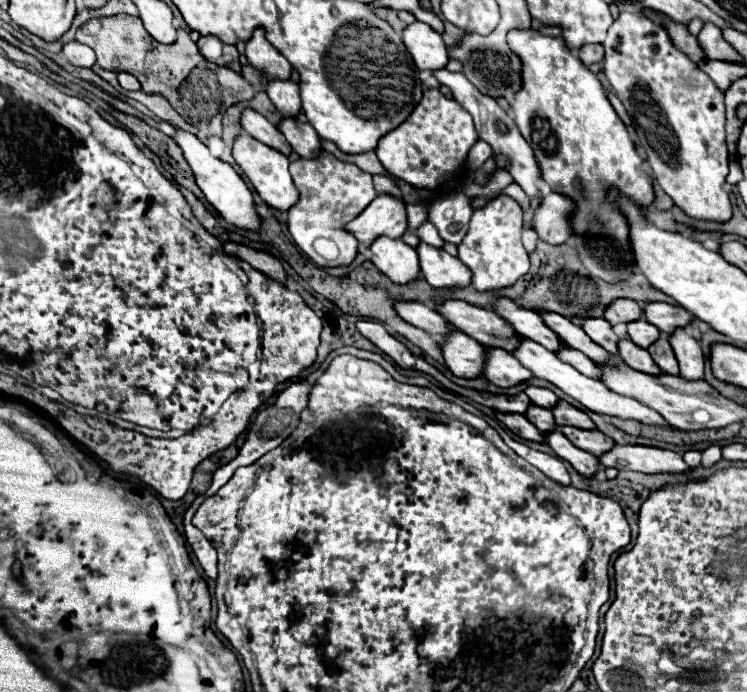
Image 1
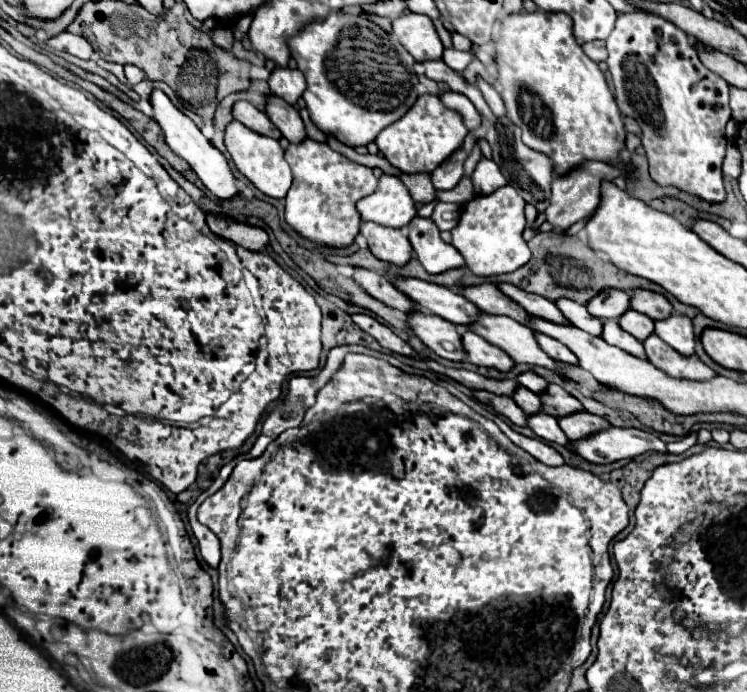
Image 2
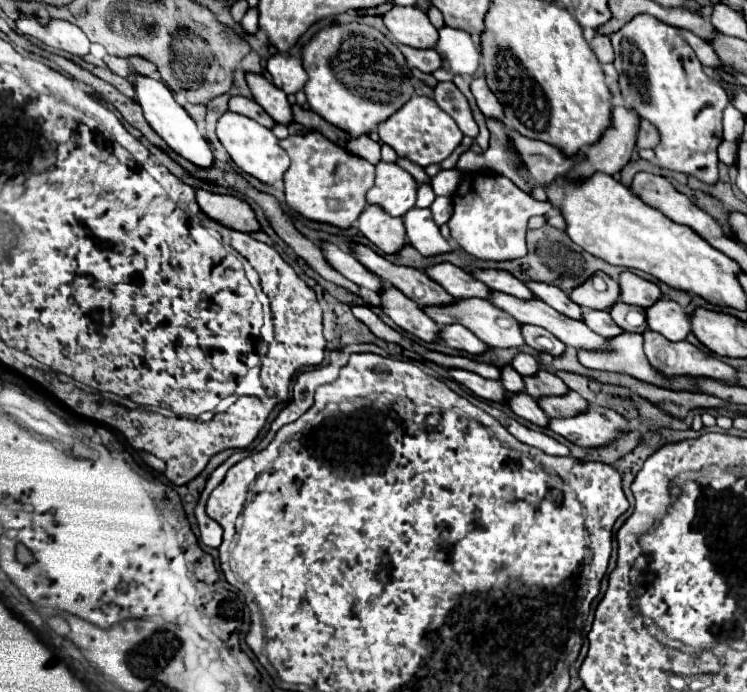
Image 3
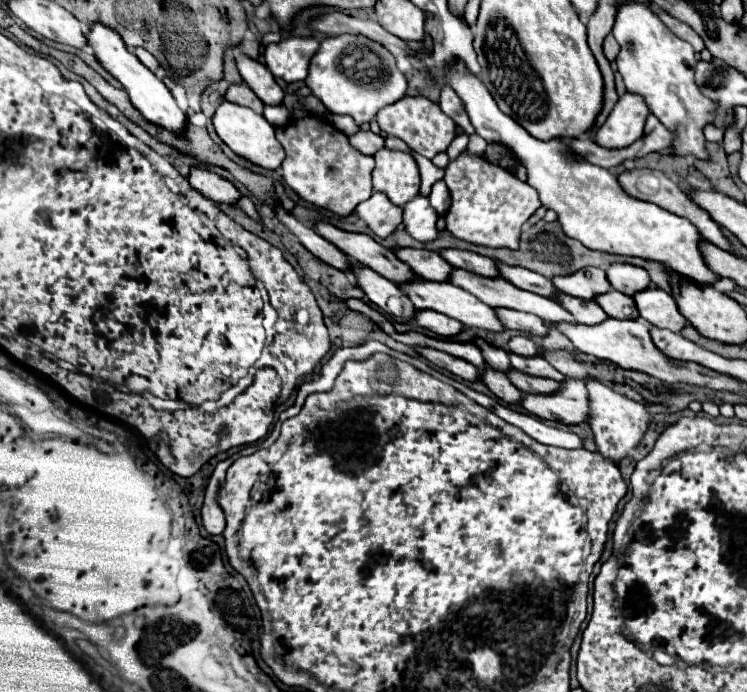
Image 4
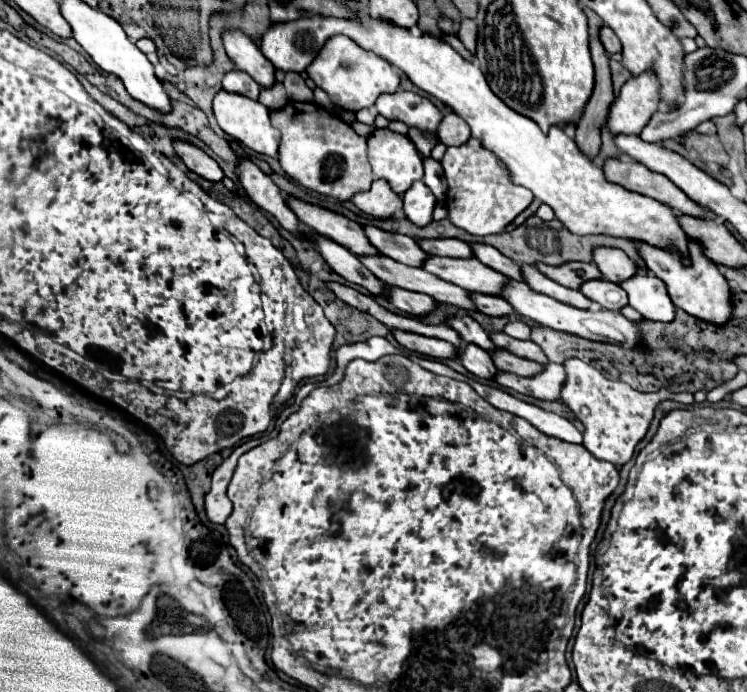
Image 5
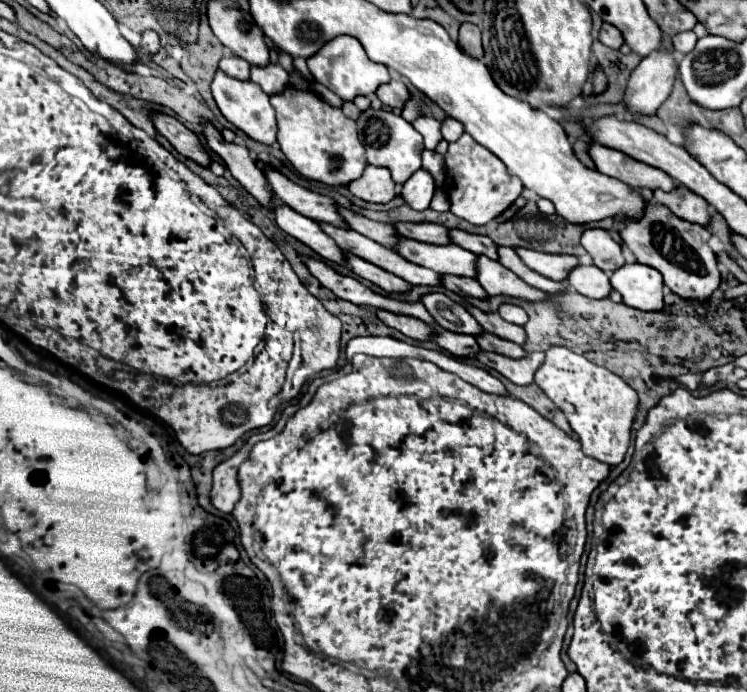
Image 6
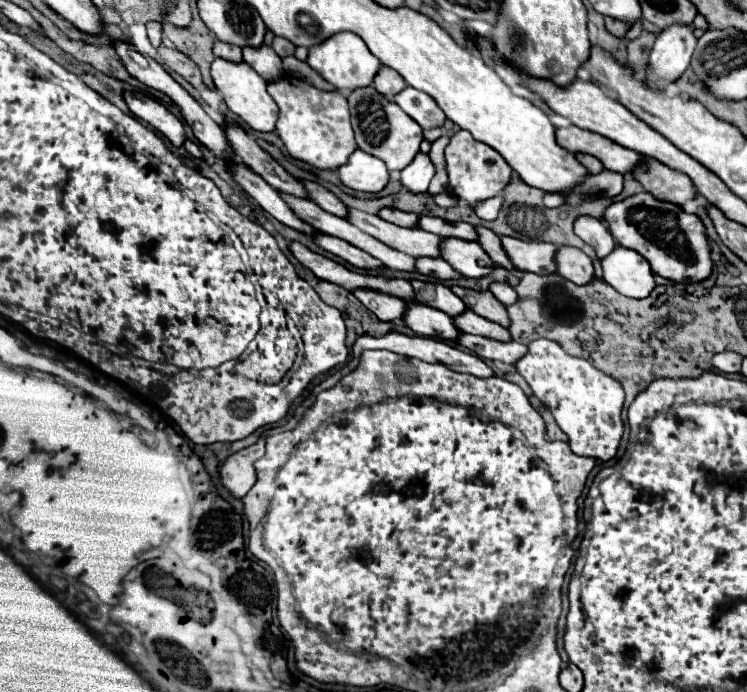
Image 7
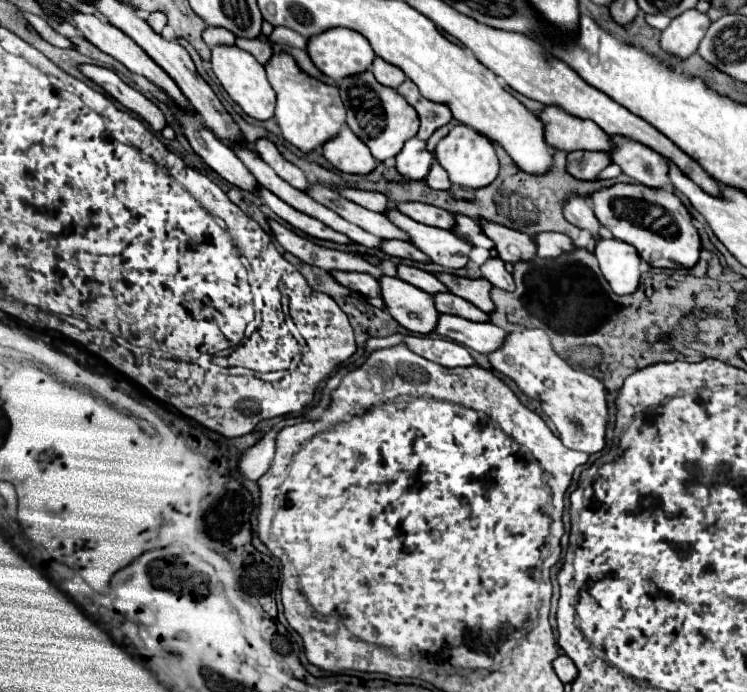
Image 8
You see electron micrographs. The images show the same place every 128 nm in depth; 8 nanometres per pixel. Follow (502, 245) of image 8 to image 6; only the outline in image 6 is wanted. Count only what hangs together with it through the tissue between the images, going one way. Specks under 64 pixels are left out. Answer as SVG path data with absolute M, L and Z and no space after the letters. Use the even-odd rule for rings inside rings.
M516 248L516 254L522 258L522 262L528 268L556 282L566 280L568 272L572 272L572 268L580 264L576 256L568 256L568 254L546 254L546 252L526 250L526 248Z

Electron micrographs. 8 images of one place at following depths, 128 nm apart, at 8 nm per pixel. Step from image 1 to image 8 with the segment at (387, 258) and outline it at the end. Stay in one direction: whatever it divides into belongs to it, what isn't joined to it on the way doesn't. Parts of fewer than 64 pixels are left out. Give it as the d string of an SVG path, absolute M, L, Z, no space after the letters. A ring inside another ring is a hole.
M342 126L340 134L324 144L322 148L324 158L346 174L370 174L376 168L374 156L368 152L368 146L358 140L358 136L348 128Z

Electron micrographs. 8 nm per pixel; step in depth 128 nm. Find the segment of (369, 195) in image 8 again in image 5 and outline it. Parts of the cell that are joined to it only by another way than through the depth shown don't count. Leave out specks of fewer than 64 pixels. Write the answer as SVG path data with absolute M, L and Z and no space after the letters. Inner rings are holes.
M438 238L438 240L418 240L420 248L432 256L450 256L450 258L472 258L472 248L456 238Z

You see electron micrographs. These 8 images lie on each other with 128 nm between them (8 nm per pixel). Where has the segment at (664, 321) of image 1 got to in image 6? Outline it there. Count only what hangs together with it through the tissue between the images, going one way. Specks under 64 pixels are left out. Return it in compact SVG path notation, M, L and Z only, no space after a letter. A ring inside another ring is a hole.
M592 228L592 230L586 230L582 234L582 246L586 248L586 252L592 256L594 264L606 272L608 276L626 264L624 256L622 256L622 248L620 244L616 244L610 234L606 230L600 230L600 228Z

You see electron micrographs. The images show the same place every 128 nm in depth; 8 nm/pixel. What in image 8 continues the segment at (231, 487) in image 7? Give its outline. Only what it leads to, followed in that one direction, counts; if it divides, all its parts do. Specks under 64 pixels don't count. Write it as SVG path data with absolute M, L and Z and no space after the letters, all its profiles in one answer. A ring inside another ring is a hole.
M270 430L262 440L258 440L252 448L248 448L240 460L238 460L238 472L244 480L258 480L262 474L266 474L272 458L274 458L274 442L276 442L276 430Z

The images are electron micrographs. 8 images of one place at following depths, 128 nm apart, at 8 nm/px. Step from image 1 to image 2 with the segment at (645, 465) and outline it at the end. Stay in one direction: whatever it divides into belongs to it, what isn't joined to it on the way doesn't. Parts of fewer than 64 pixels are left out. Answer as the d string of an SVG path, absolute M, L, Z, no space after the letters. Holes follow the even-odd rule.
M610 428L586 440L572 442L574 450L594 464L612 464L618 460L634 460L646 452L666 454L666 444L654 434L636 428Z

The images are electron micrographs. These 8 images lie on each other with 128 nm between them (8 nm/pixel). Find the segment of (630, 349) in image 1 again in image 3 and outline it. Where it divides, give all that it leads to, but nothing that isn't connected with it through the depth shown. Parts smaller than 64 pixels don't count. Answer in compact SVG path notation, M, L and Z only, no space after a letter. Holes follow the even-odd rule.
M582 308L584 312L584 322L590 330L604 338L612 338L620 334L620 326L612 320L608 310L592 310L592 308Z

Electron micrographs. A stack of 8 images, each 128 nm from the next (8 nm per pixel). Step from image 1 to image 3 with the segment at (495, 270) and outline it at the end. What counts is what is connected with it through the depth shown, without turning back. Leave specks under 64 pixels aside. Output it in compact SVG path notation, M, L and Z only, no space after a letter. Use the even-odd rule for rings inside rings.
M466 174L452 196L454 216L450 218L450 234L458 246L474 258L504 262L516 260L528 254L526 250L526 222L530 216L548 214L552 210L550 202L538 202L508 178L498 174Z

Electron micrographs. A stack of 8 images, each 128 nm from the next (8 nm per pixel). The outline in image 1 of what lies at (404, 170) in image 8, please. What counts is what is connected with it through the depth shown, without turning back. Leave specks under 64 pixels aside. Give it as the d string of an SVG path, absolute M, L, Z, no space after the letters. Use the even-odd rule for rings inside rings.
M424 242L418 246L420 268L424 280L432 288L466 288L472 282L472 272L464 268L464 264L450 256L446 250L432 248Z

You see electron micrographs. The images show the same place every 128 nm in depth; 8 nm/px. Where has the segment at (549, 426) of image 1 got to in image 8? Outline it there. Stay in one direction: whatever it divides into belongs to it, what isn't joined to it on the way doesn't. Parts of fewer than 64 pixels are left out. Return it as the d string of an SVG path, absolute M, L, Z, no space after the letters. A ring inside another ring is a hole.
M400 264L398 266L398 274L400 274L402 280L406 280L408 284L412 284L412 286L428 292L430 296L436 296L440 292L448 292L448 288L434 274L428 274L424 270L420 270L420 268L412 268L412 266Z

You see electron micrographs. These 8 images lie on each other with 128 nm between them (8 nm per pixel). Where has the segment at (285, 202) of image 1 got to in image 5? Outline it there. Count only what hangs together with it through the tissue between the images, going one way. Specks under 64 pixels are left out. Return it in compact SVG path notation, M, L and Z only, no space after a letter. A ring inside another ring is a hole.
M220 90L214 98L214 116L218 126L224 130L224 134L228 134L232 140L240 142L242 146L250 148L252 152L264 154L274 158L278 154L278 144L280 144L280 132L270 124L270 112L256 100L250 100L246 96L240 94L230 94Z

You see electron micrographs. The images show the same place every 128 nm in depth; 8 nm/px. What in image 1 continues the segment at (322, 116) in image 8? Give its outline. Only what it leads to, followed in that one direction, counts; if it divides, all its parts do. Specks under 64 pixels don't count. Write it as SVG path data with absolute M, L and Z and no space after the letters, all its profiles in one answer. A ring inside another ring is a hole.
M328 152L318 158L298 158L290 162L290 174L300 190L300 200L288 210L288 230L296 246L320 268L350 266L358 252L358 240L344 230L374 198L372 176L362 172L356 164L340 162Z

